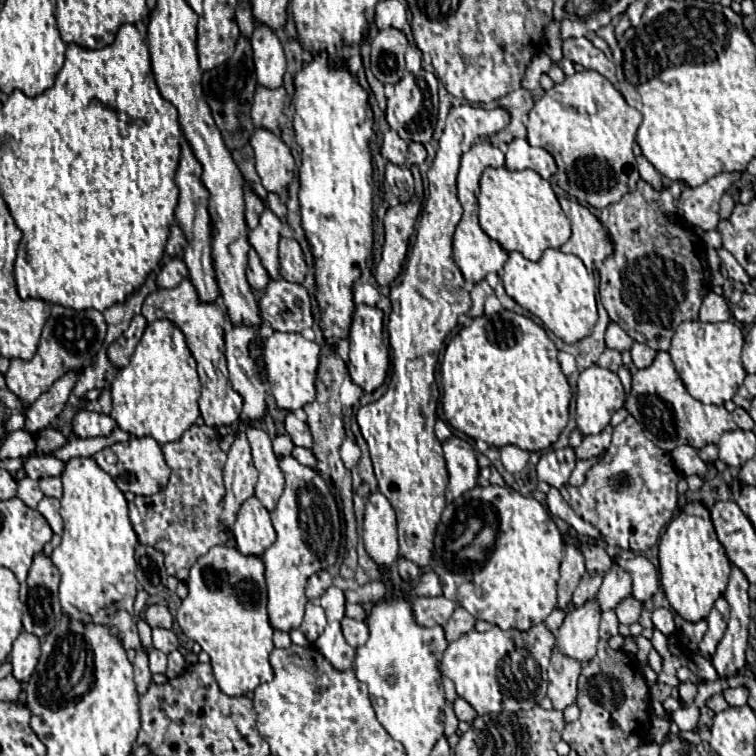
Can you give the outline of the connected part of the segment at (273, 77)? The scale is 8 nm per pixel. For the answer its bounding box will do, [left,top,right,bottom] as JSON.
[251,23,285,89]

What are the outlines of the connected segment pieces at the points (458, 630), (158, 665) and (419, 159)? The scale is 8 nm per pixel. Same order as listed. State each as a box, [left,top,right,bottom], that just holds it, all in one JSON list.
[[445,607,477,641],[149,649,167,673],[407,142,427,166]]

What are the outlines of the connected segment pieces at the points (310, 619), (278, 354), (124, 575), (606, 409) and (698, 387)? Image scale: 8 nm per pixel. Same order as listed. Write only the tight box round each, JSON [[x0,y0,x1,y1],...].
[[301,603,325,643],[263,331,319,411],[51,457,141,649],[577,365,625,435],[669,321,745,405]]

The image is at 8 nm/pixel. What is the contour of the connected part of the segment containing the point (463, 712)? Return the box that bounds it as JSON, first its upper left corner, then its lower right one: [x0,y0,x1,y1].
[455,697,477,723]

